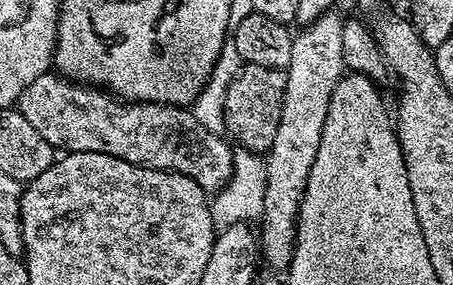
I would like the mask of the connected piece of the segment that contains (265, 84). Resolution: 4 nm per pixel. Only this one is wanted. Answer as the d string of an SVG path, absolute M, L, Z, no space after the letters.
M243 65L232 80L224 96L222 125L225 133L243 150L262 156L272 148L276 140L276 128L280 128L280 108L284 108L286 71L263 66Z

